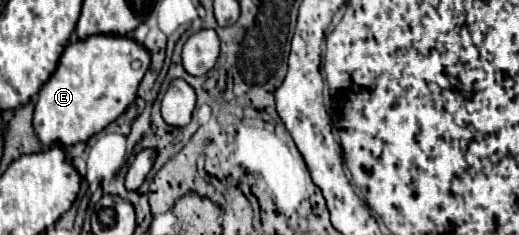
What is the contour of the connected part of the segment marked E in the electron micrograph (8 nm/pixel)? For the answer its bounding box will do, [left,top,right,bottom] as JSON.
[34,35,152,147]

